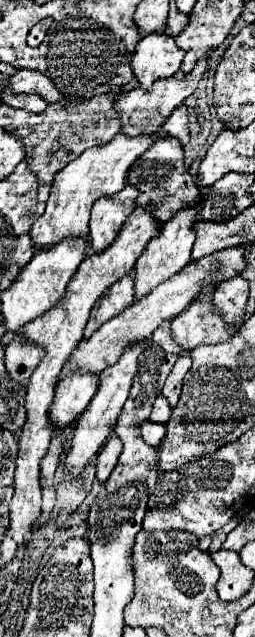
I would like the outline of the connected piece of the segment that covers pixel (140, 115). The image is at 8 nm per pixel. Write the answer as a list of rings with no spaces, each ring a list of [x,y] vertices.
[[[202,56],[194,70],[190,74],[174,74],[170,78],[160,78],[154,82],[152,90],[144,90],[142,86],[130,90],[130,92],[124,92],[118,96],[118,102],[116,102],[116,110],[122,118],[122,132],[128,134],[128,136],[142,136],[142,134],[150,134],[150,132],[156,132],[164,120],[172,114],[172,110],[176,108],[176,104],[182,104],[198,86],[202,74],[206,72],[206,66],[208,66],[208,56]]]

